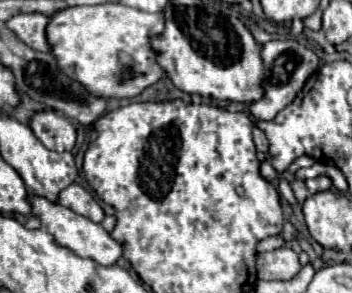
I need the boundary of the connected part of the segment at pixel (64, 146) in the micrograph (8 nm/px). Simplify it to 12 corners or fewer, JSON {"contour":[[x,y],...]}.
{"contour":[[56,111],[36,113],[30,129],[52,151],[72,151],[76,127]]}

